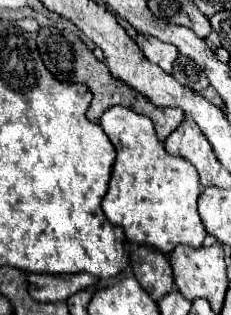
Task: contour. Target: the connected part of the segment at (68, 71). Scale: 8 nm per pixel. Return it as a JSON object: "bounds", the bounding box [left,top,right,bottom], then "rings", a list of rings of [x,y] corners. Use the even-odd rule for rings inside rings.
{"bounds":[36,28,184,142],"rings":[[[42,28],[38,32],[38,38],[36,38],[36,44],[38,44],[38,50],[40,50],[40,56],[44,60],[44,66],[52,72],[52,76],[56,76],[58,80],[64,80],[64,82],[78,82],[78,84],[84,84],[92,90],[94,98],[92,98],[92,104],[86,112],[88,120],[92,122],[98,122],[100,116],[114,104],[120,104],[120,106],[126,106],[138,114],[144,114],[148,116],[152,122],[154,122],[154,128],[156,128],[156,134],[160,138],[160,142],[164,142],[170,132],[182,122],[184,118],[184,112],[180,108],[158,108],[154,106],[146,96],[142,96],[140,92],[128,88],[122,80],[116,80],[108,66],[104,62],[100,62],[88,48],[86,44],[80,40],[80,38],[60,38],[60,36],[42,36]]]}

